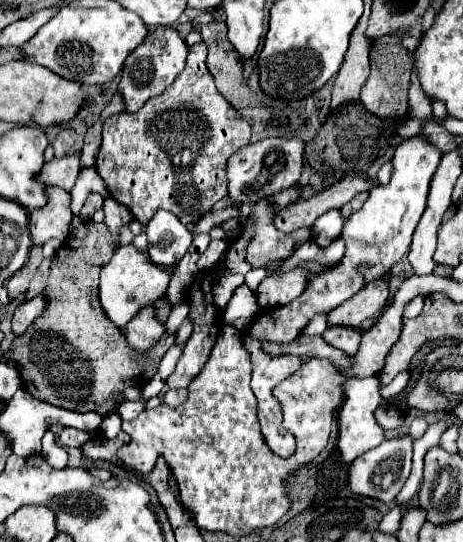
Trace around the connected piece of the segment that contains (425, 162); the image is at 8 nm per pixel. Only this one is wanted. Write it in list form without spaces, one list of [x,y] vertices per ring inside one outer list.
[[[415,135],[411,139],[403,139],[393,155],[393,175],[387,185],[373,187],[369,191],[369,199],[365,205],[355,211],[343,227],[341,239],[347,245],[347,251],[343,259],[327,271],[315,273],[309,277],[309,283],[305,291],[293,299],[287,305],[273,307],[273,309],[261,309],[249,329],[241,335],[241,343],[245,351],[251,355],[251,365],[253,365],[253,375],[251,375],[251,389],[259,401],[259,423],[261,433],[267,439],[267,445],[281,457],[289,457],[295,451],[295,439],[293,435],[281,435],[279,427],[282,423],[281,405],[278,400],[271,395],[273,387],[293,375],[295,371],[301,369],[303,361],[297,355],[283,353],[283,355],[271,355],[265,351],[265,343],[277,343],[277,345],[291,345],[297,341],[297,337],[303,335],[307,323],[321,313],[329,313],[331,309],[339,307],[347,299],[351,299],[361,287],[367,283],[387,277],[397,263],[403,261],[403,257],[409,251],[413,231],[425,211],[427,205],[427,195],[429,195],[429,183],[431,177],[439,165],[441,153],[423,137]]]

